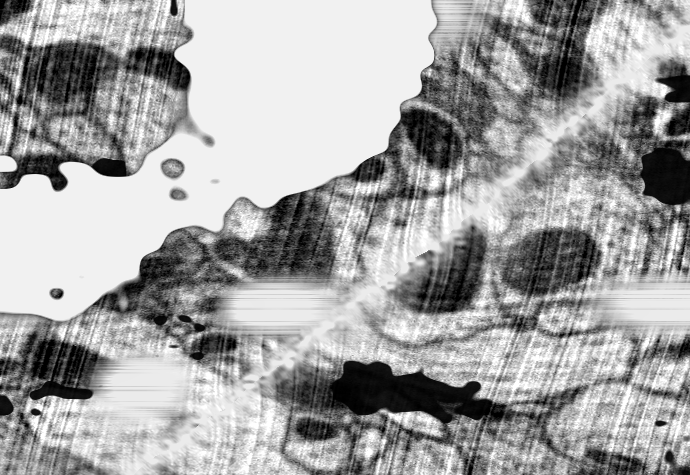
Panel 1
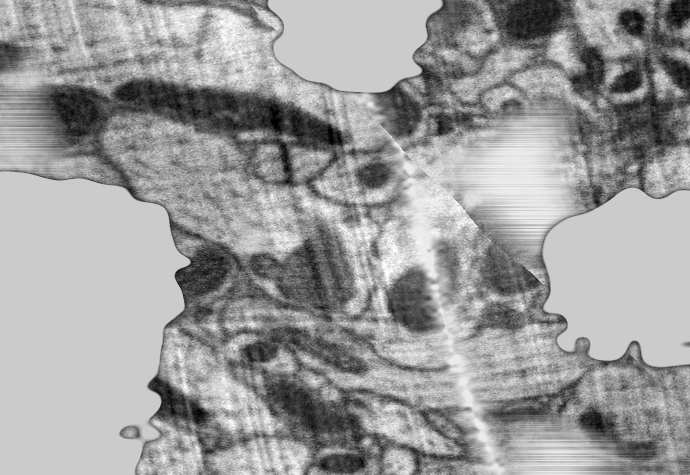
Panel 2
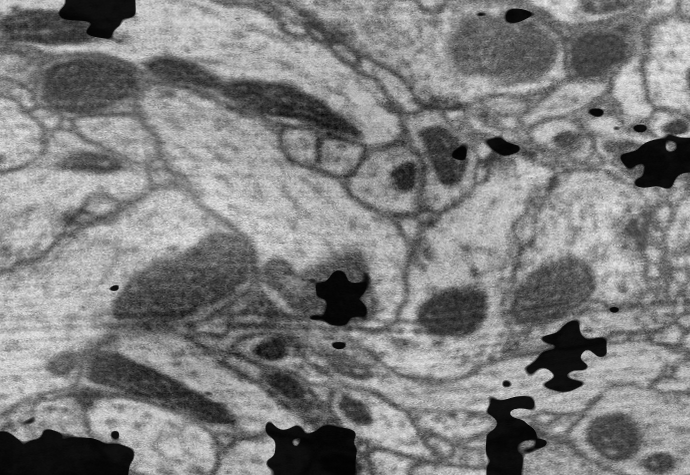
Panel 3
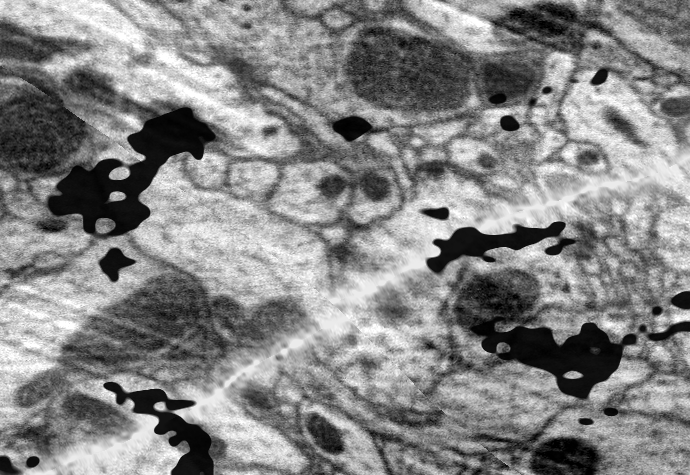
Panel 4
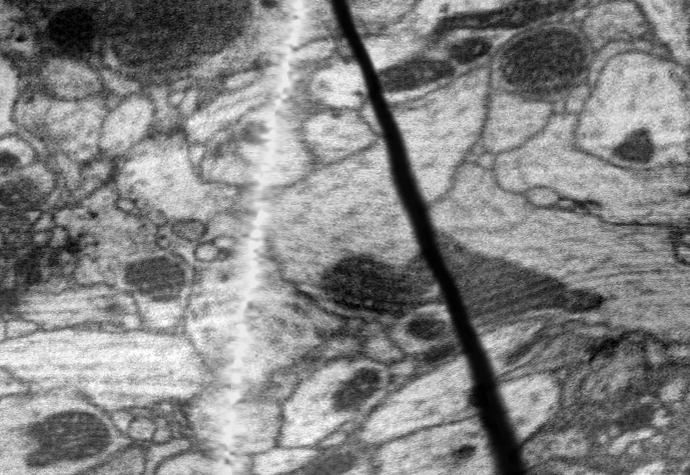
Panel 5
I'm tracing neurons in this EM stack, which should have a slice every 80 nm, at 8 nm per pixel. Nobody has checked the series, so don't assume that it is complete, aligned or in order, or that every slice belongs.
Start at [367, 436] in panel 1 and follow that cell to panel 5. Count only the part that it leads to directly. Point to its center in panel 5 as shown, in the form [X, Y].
[279, 462]

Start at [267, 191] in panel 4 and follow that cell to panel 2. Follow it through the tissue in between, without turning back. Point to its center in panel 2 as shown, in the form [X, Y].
[306, 163]

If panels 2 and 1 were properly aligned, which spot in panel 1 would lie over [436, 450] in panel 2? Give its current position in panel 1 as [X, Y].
[416, 427]

